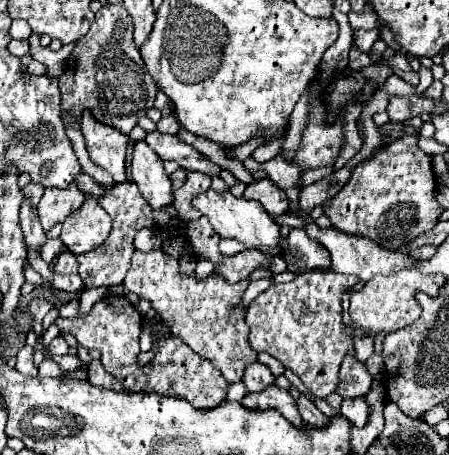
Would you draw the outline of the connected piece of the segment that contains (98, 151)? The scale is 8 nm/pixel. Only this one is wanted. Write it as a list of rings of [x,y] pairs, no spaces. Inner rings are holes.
[[[85,111],[81,119],[81,133],[87,143],[89,157],[95,165],[103,167],[113,175],[117,183],[125,181],[125,151],[129,137],[119,133],[113,127],[107,127],[103,123],[97,123],[91,119],[91,113]]]

